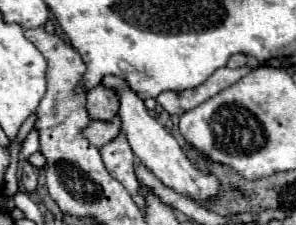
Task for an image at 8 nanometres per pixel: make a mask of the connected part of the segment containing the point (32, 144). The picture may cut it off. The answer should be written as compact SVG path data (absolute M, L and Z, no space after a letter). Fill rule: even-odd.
M31 130L29 132L29 136L27 136L27 140L23 142L23 146L21 146L21 152L19 152L19 160L21 162L25 162L33 152L37 152L39 150L39 136L37 136L37 132L35 130Z

